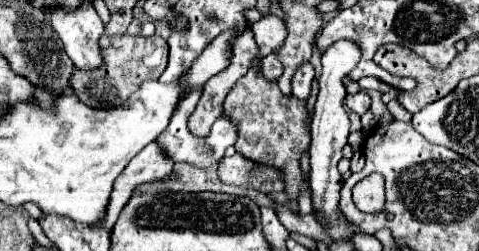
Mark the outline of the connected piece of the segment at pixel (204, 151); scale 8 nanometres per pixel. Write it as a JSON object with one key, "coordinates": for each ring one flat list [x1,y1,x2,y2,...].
{"coordinates":[[189,92,189,96,185,96,185,100,181,100,181,104,177,104,177,112,173,112,173,120,169,122,165,132,161,132,161,136,155,142,161,144,161,148,165,148,165,152,169,152,169,156,173,156,175,164,185,162,185,164,191,164,193,168,207,170,213,164,217,164,223,156,213,156,213,148,209,148,209,144,205,144,205,140,209,140,209,136,207,138,195,136,185,126,185,120,193,112,195,100,199,100,199,98,201,98,201,92]]}

